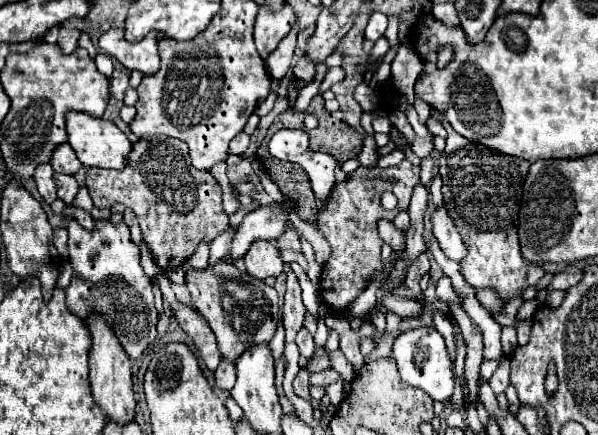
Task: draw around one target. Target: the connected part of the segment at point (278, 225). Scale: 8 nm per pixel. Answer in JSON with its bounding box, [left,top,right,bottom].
[227,201,293,263]

